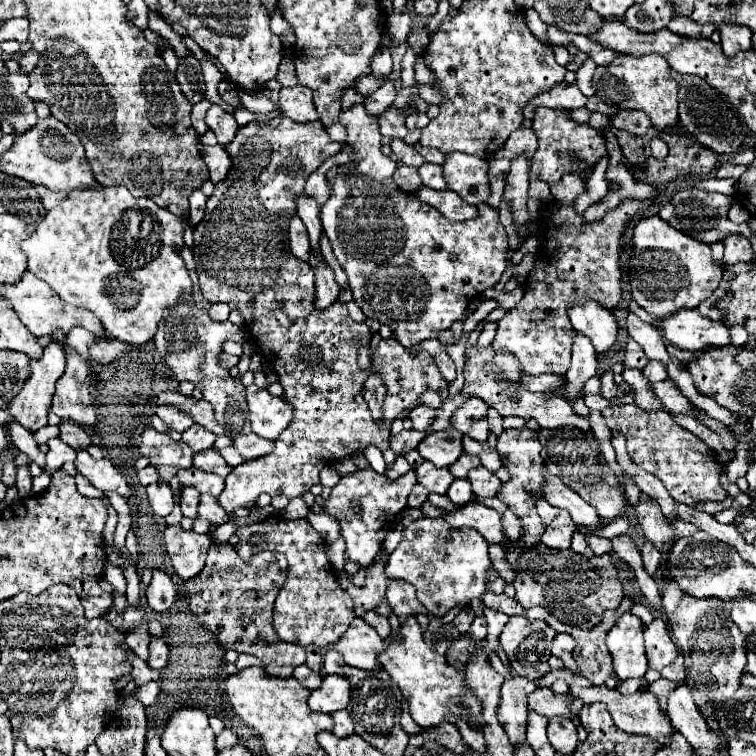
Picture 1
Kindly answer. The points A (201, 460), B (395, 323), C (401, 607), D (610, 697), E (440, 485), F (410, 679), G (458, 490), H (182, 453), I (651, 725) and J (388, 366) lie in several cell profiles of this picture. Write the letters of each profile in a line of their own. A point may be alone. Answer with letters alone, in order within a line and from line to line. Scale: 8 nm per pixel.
A
B
C
D I
E
F
G
H
J

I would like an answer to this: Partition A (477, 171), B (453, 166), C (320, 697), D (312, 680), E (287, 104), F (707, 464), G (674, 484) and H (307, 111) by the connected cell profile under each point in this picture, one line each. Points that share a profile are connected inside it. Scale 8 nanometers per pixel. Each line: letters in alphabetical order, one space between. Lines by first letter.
A B
C
D
E H
F G

